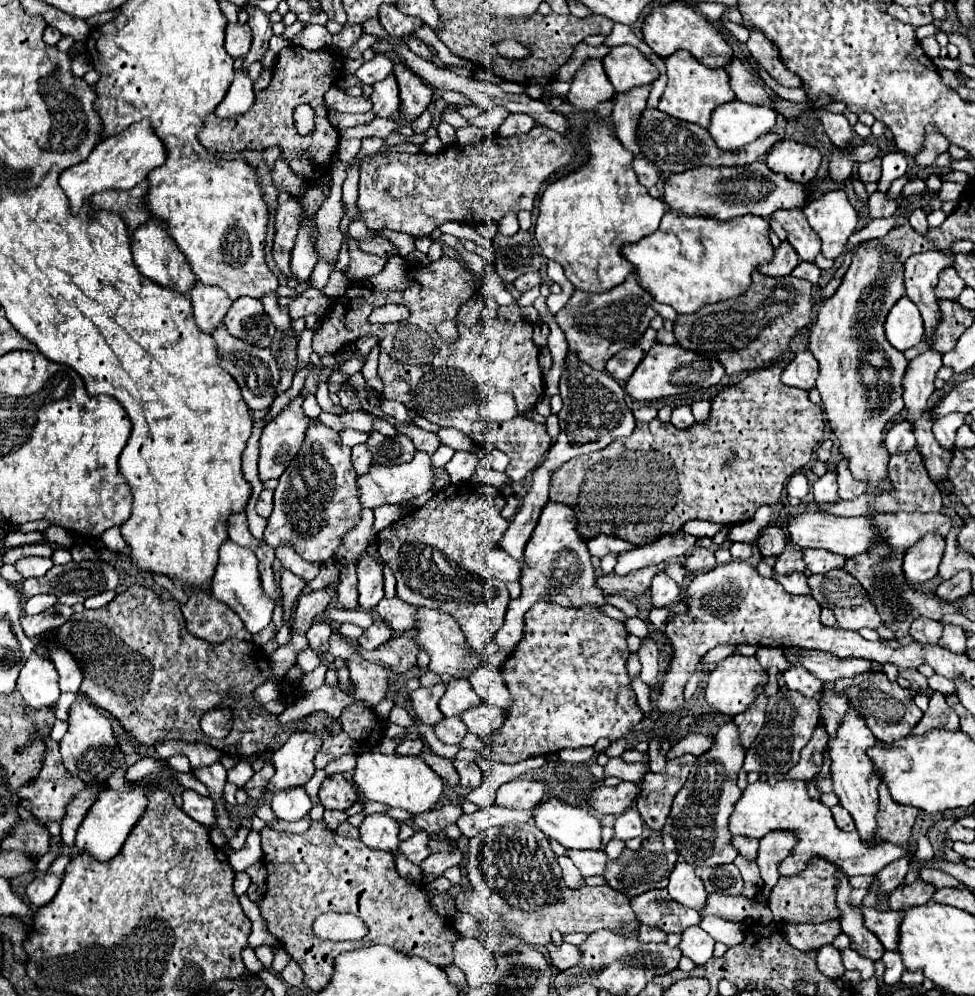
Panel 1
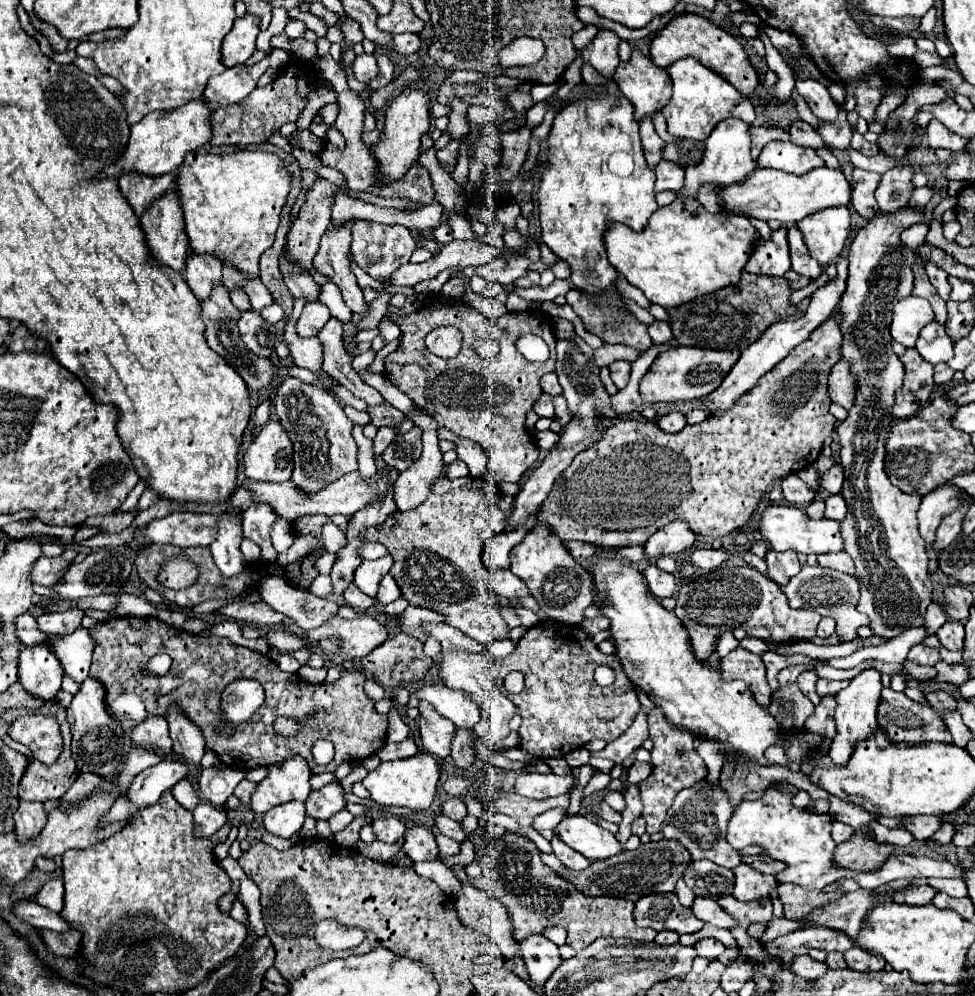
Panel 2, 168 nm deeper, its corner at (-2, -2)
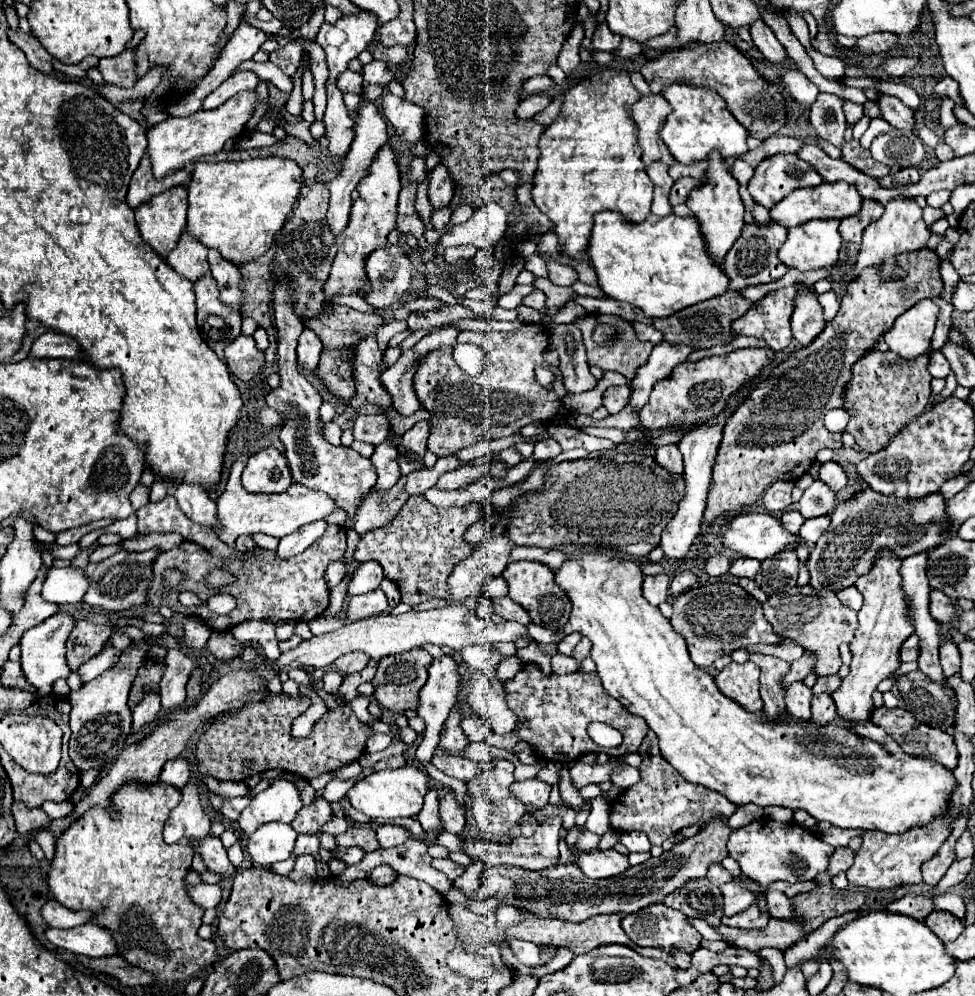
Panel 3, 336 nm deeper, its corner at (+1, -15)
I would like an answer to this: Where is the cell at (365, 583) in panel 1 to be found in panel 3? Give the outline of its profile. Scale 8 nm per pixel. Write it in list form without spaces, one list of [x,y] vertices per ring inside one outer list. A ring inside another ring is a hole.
[[[364,562],[356,570],[352,582],[348,584],[348,594],[354,596],[354,594],[372,592],[372,590],[376,590],[380,586],[382,578],[384,578],[384,570],[376,562]]]

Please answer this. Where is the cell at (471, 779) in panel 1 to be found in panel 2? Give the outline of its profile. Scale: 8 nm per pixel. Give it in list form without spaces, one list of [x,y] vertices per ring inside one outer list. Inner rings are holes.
[[[459,731],[455,733],[455,739],[451,743],[451,757],[455,761],[457,771],[465,771],[471,767],[475,753],[471,749],[471,741],[473,741],[473,731]]]

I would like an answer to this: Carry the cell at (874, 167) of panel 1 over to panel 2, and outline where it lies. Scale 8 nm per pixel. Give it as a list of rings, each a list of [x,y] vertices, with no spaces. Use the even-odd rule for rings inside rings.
[[[853,169],[853,181],[851,181],[851,203],[855,207],[855,211],[869,219],[875,211],[879,211],[877,203],[875,203],[875,189],[879,185],[881,175],[879,173],[869,173],[863,169]]]

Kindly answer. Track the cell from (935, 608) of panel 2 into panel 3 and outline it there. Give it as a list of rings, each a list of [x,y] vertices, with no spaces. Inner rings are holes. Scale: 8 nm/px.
[[[908,636],[908,640],[904,640],[904,644],[900,646],[900,662],[912,662],[918,656],[918,648],[916,648],[916,636]]]

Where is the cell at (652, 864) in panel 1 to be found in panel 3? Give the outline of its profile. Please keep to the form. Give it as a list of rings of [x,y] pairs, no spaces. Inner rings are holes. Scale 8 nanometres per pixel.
[[[712,818],[700,834],[682,840],[674,850],[664,852],[660,858],[650,858],[640,866],[628,868],[616,880],[588,880],[578,866],[550,866],[546,870],[526,870],[518,866],[496,866],[496,896],[506,904],[528,910],[538,918],[560,918],[566,922],[582,922],[598,914],[632,914],[648,904],[664,902],[664,896],[688,880],[704,878],[710,864],[720,864],[726,856],[726,842],[730,828],[726,820]]]

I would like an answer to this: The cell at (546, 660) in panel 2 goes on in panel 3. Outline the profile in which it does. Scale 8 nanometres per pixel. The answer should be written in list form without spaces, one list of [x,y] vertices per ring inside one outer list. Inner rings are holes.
[[[532,664],[528,668],[522,668],[514,680],[504,684],[504,688],[508,708],[512,708],[512,712],[516,712],[518,716],[516,734],[520,736],[520,740],[532,744],[536,754],[546,762],[566,764],[578,760],[582,754],[588,752],[606,752],[608,756],[624,756],[630,752],[638,752],[638,746],[650,730],[648,724],[644,724],[644,720],[620,708],[620,702],[604,690],[596,672],[542,676],[540,666]],[[590,722],[604,722],[620,730],[624,742],[618,748],[600,748],[590,740],[586,732]]]

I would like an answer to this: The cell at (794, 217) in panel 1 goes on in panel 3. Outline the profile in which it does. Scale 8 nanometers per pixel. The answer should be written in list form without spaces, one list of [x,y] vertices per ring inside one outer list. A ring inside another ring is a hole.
[[[800,284],[800,300],[792,314],[792,336],[802,346],[808,346],[822,330],[826,322],[822,318],[822,306],[818,304],[816,294],[810,292],[806,284]]]

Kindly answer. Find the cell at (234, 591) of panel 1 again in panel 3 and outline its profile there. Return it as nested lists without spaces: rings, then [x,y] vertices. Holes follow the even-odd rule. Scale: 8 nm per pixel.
[[[178,484],[174,498],[180,510],[196,524],[216,528],[216,502],[198,484]]]

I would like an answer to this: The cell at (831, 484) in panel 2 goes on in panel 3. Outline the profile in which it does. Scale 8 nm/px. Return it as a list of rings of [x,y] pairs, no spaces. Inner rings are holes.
[[[832,460],[822,464],[822,468],[820,468],[820,480],[824,484],[828,484],[830,488],[836,488],[836,492],[840,492],[846,486],[846,482],[848,482],[846,472],[842,470],[842,466],[838,462],[832,462]]]

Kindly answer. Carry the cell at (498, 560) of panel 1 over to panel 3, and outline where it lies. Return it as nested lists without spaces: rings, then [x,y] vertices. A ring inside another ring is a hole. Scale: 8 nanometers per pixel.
[[[508,596],[500,598],[500,600],[494,600],[494,612],[498,616],[502,616],[504,620],[516,620],[520,624],[530,624],[530,616],[528,612],[524,612],[524,608],[520,608],[520,604],[512,602]]]

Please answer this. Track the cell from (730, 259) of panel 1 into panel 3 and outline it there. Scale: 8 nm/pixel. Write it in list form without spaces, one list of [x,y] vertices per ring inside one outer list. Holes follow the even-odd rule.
[[[604,210],[594,216],[586,252],[604,294],[634,304],[650,318],[668,318],[680,308],[716,298],[728,290],[728,278],[720,266],[712,264],[694,216],[658,218],[650,214],[644,222],[632,224],[620,212]]]

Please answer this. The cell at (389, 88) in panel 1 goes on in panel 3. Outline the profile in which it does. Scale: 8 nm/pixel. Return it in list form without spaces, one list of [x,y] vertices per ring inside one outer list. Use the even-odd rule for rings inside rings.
[[[372,60],[370,64],[364,66],[364,82],[366,84],[380,84],[386,86],[394,78],[394,72],[390,70],[388,64],[380,60]]]

